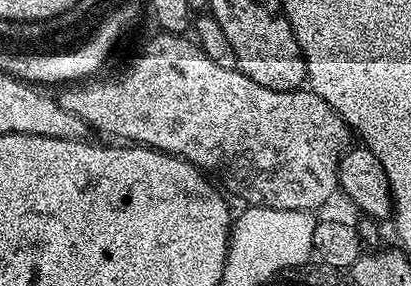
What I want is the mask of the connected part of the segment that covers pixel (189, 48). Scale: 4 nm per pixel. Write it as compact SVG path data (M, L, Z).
M164 31L158 32L156 35L158 37L151 38L142 47L141 54L133 61L133 69L127 70L122 77L117 77L114 81L101 82L97 81L101 79L89 79L84 83L73 83L68 87L62 88L60 90L62 93L57 93L55 97L59 107L63 107L64 110L86 121L92 130L102 129L103 132L110 133L113 136L110 138L120 139L125 143L147 145L150 149L164 149L166 153L172 153L175 157L181 157L184 161L189 161L197 166L198 169L216 178L230 194L233 192L235 196L242 197L245 203L249 205L266 205L272 209L286 209L287 211L303 211L307 213L317 211L320 205L325 205L332 199L333 192L336 194L339 189L337 184L337 165L346 149L350 148L351 141L349 141L349 137L351 138L351 130L348 123L330 105L323 103L323 99L319 99L319 95L315 95L305 87L291 91L271 91L267 87L259 87L259 83L255 83L255 79L243 75L240 69L219 67L219 63L207 59L207 55L201 50L201 46L194 43L190 38L189 42L188 36Z

